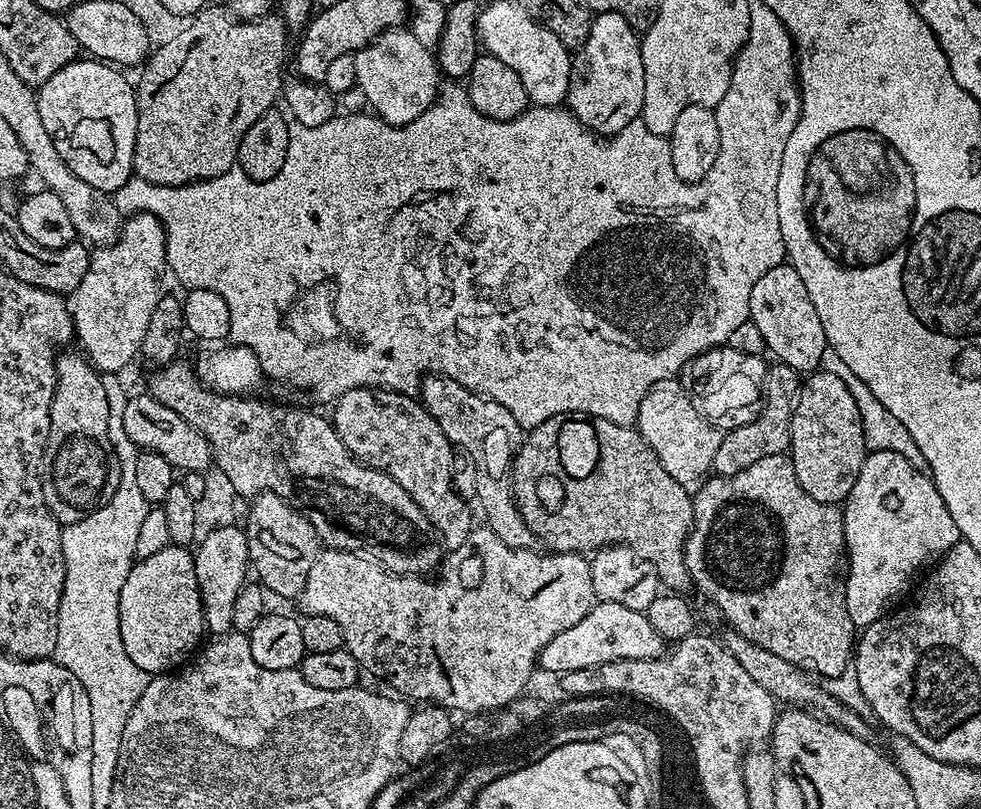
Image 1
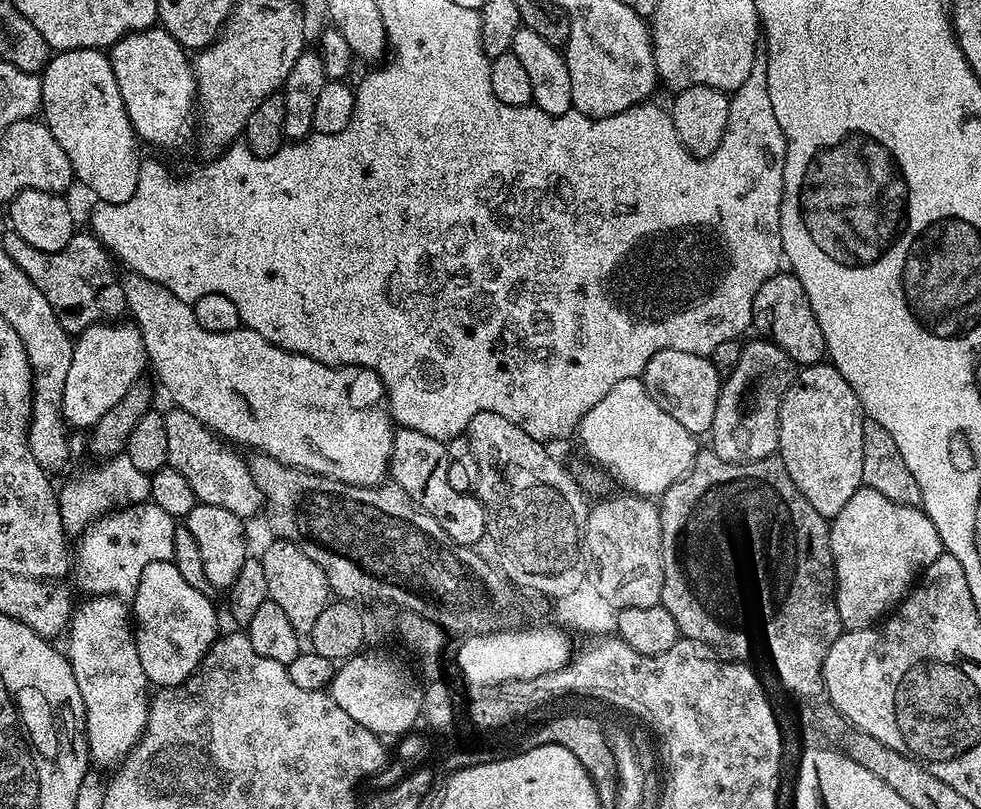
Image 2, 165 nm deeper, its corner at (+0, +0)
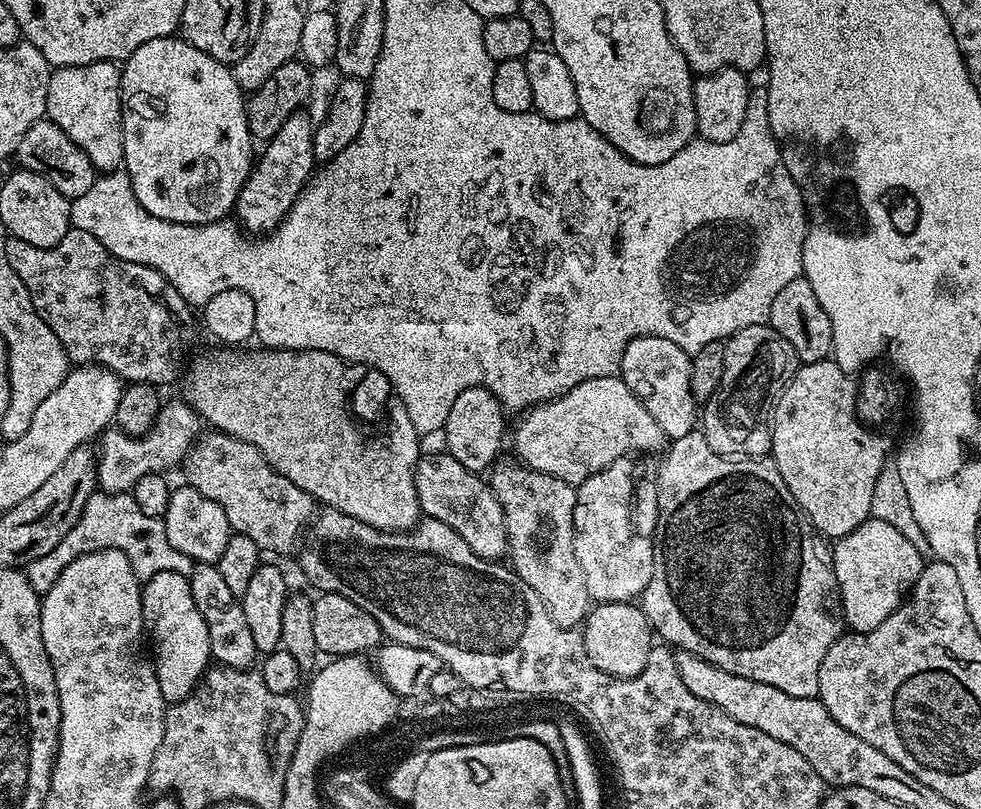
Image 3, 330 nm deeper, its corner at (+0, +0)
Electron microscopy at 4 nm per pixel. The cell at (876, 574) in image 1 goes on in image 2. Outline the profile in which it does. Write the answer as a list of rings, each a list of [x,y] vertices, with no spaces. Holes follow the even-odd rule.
[[[862,486],[854,498],[842,506],[840,513],[831,521],[830,531],[832,554],[836,557],[836,605],[841,621],[848,626],[868,626],[891,613],[917,583],[918,574],[929,568],[944,551],[938,530],[923,507],[899,504],[867,486]]]

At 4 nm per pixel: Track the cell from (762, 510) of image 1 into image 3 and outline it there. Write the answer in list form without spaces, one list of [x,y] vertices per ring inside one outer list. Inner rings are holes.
[[[694,430],[682,438],[671,441],[663,456],[660,473],[656,476],[656,572],[652,575],[652,580],[646,586],[642,597],[644,613],[655,635],[677,649],[701,656],[703,660],[722,670],[730,670],[730,674],[754,678],[754,682],[766,682],[766,686],[778,686],[778,690],[794,694],[794,698],[819,697],[818,670],[822,666],[822,658],[826,658],[826,650],[830,650],[830,646],[834,646],[838,637],[846,632],[844,606],[840,602],[840,590],[836,587],[836,575],[832,565],[832,548],[824,545],[827,544],[825,537],[813,528],[804,511],[796,505],[794,494],[790,494],[786,482],[782,482],[782,474],[778,474],[778,466],[771,458],[719,456],[714,450],[710,450],[710,442],[706,442],[703,431],[700,430]]]

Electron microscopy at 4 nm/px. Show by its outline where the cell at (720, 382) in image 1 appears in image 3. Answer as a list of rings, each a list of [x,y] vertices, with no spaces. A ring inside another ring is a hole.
[[[639,336],[626,346],[622,354],[620,379],[630,386],[630,390],[650,410],[650,418],[662,426],[669,441],[682,438],[694,431],[698,424],[698,405],[690,388],[692,356],[684,352],[674,342],[657,336]]]

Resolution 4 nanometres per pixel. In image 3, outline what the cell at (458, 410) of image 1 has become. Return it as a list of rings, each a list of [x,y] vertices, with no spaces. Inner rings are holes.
[[[519,462],[513,464],[497,463],[490,472],[492,493],[504,511],[506,518],[506,534],[510,553],[511,571],[518,579],[526,582],[538,598],[546,606],[550,618],[558,622],[566,630],[583,625],[590,611],[590,597],[586,590],[586,578],[582,574],[582,566],[578,562],[578,554],[574,550],[574,506],[576,505],[576,488],[564,480],[554,478],[550,474],[534,472]]]

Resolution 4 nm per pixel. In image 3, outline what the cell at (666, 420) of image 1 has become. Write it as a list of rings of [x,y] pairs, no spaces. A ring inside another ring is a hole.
[[[619,375],[590,378],[574,386],[574,390],[565,396],[538,404],[521,416],[524,417],[516,428],[519,463],[573,486],[579,486],[583,480],[590,478],[590,474],[610,466],[629,453],[659,453],[666,444],[662,426],[650,418],[650,410],[638,402],[630,386],[626,386]]]

